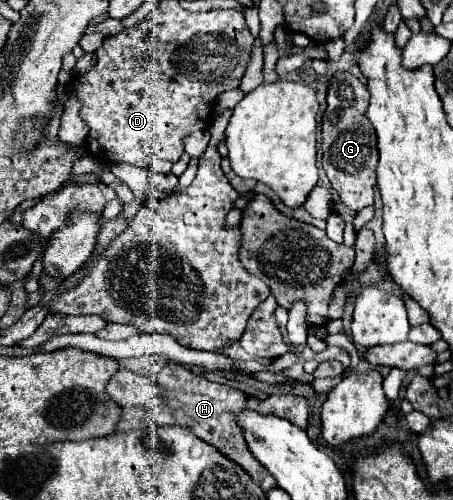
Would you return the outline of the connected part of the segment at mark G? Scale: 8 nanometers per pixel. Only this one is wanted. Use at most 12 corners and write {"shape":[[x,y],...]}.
{"shape":[[334,72],[322,168],[338,202],[374,204],[378,148],[370,92]]}

